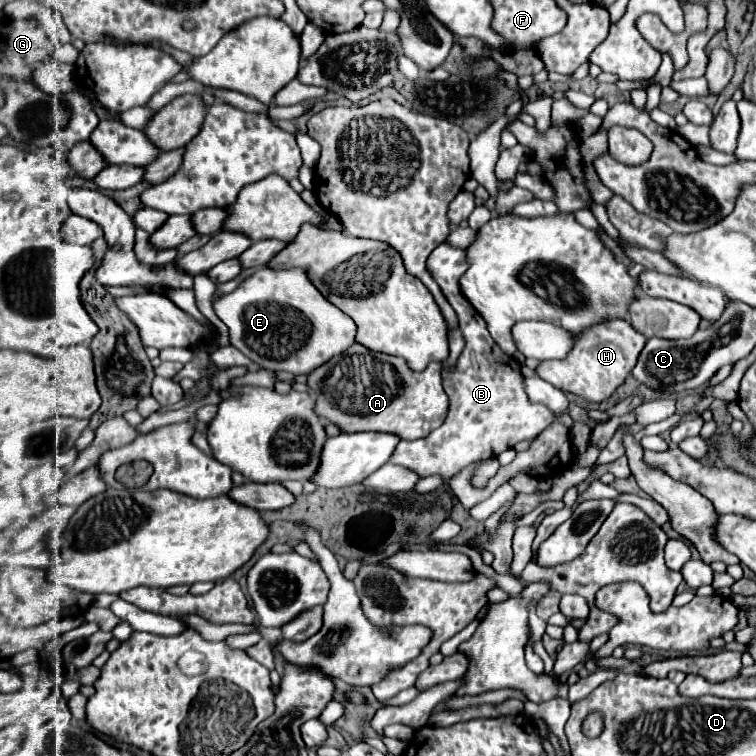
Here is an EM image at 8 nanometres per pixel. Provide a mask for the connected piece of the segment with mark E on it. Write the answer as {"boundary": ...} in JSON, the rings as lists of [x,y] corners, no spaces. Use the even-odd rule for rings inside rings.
{"boundary":[[[258,269],[236,291],[214,301],[216,315],[230,329],[230,343],[268,371],[308,375],[354,343],[356,325],[310,283],[302,269]]]}

